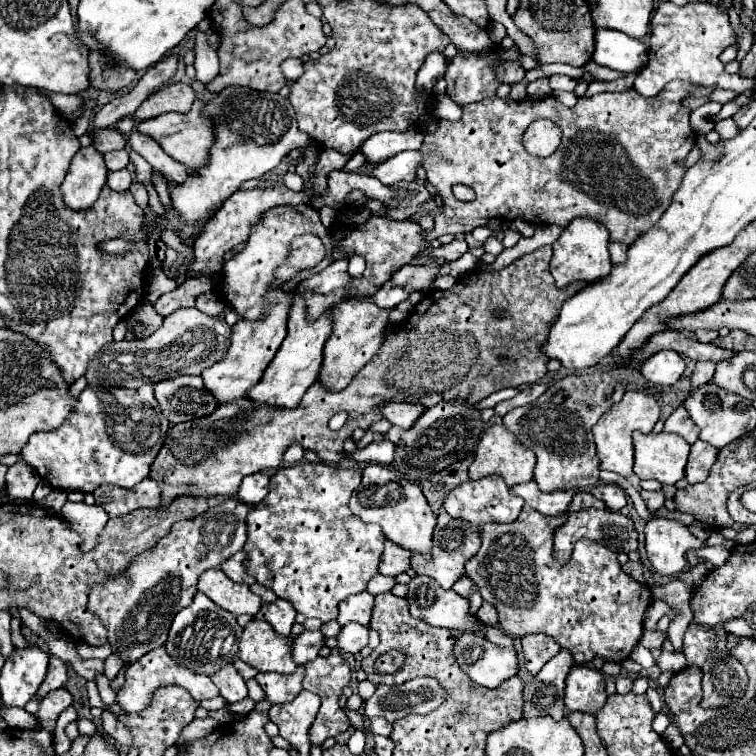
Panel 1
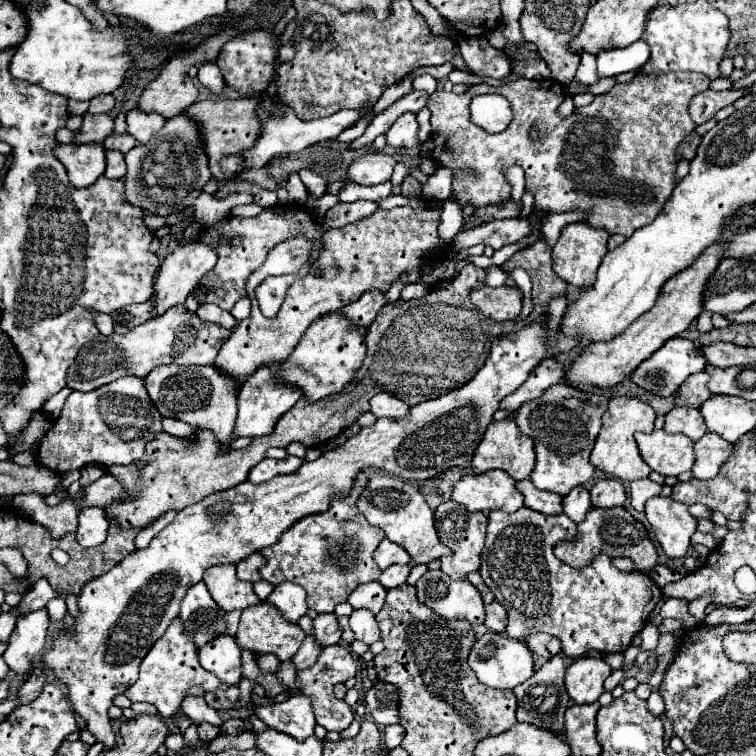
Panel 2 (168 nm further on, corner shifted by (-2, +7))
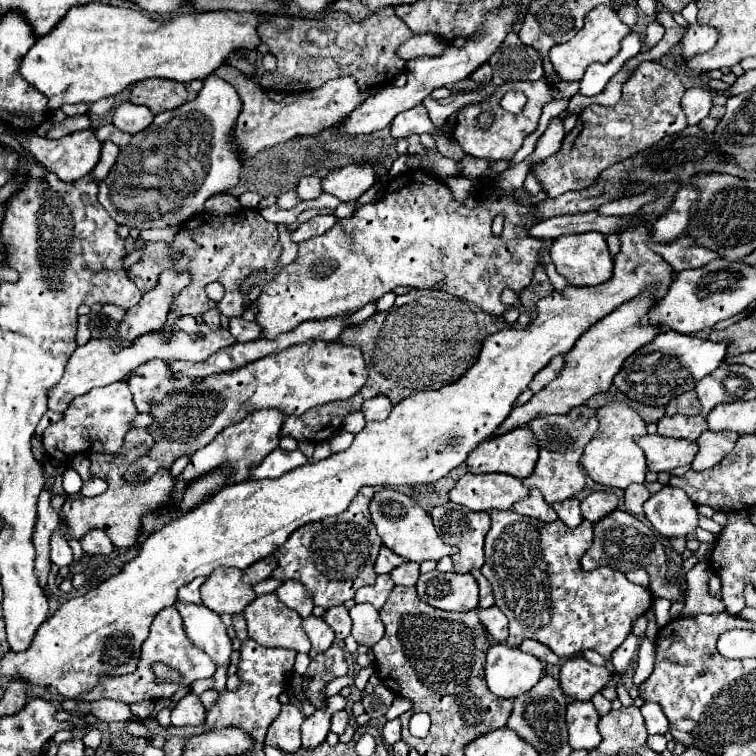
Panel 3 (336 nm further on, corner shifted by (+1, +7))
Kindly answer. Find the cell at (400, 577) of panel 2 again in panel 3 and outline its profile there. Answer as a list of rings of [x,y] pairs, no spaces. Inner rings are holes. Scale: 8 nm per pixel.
[[[403,563],[403,565],[395,567],[389,575],[395,585],[415,585],[417,577],[419,577],[419,565],[417,563]]]

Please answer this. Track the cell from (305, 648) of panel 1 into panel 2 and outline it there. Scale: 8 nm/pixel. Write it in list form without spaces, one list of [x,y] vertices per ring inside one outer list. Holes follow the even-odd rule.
[[[334,613],[318,615],[314,619],[314,635],[322,647],[338,643],[342,637],[342,627],[338,625],[338,617]]]

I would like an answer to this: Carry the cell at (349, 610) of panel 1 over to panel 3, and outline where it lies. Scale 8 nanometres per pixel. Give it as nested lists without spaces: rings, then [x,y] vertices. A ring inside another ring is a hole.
[[[379,575],[375,585],[367,585],[367,587],[361,587],[357,593],[355,593],[355,603],[371,603],[375,609],[381,609],[393,589],[393,581],[389,579],[389,575]]]

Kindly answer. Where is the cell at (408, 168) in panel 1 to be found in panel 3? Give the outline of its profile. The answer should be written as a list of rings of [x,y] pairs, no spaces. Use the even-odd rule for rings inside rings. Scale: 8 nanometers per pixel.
[[[351,163],[331,171],[323,179],[323,191],[335,195],[341,201],[355,201],[367,189],[371,189],[377,183],[377,179],[379,173],[373,163],[361,163],[361,165]]]

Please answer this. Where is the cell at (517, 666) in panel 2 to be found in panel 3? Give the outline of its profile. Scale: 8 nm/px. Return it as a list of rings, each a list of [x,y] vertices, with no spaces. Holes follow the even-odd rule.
[[[493,643],[487,651],[483,675],[491,693],[513,699],[529,691],[543,677],[543,665],[533,655],[519,651],[519,647]]]

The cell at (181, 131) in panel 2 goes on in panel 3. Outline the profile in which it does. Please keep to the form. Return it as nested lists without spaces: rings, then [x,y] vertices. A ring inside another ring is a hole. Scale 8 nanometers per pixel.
[[[217,75],[205,77],[203,89],[199,91],[195,101],[183,103],[173,111],[159,113],[145,131],[133,135],[129,145],[121,149],[119,159],[113,165],[113,171],[99,185],[101,205],[109,211],[109,215],[117,215],[119,225],[129,225],[137,229],[181,225],[189,221],[193,215],[201,213],[205,199],[209,199],[215,193],[225,193],[239,181],[241,159],[237,157],[235,145],[231,145],[229,137],[239,111],[241,99],[235,87]]]

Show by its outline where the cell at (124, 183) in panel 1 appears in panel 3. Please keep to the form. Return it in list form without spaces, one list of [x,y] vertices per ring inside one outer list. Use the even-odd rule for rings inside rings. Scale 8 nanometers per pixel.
[[[105,141],[103,143],[103,151],[101,151],[101,159],[99,159],[97,167],[93,169],[93,175],[95,175],[97,181],[107,177],[107,173],[113,167],[113,163],[117,161],[117,157],[119,157],[119,147],[115,143],[111,143],[111,141]]]

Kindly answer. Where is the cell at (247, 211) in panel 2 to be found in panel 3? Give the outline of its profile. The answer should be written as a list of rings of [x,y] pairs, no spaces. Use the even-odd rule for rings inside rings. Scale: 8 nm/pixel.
[[[279,224],[277,225],[277,229],[279,232],[279,240],[282,246],[279,264],[284,267],[296,259],[298,253],[298,245],[291,240],[292,233],[287,231],[286,225]]]

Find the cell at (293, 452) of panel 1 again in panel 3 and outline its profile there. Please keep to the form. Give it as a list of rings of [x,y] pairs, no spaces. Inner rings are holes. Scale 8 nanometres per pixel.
[[[153,359],[149,363],[143,363],[129,377],[129,387],[137,411],[149,413],[151,407],[161,403],[165,397],[175,397],[197,381],[199,379],[189,379],[187,375],[173,373],[163,359]]]

